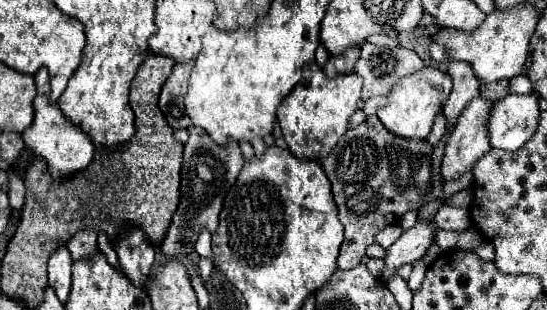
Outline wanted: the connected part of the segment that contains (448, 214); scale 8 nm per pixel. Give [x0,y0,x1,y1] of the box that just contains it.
[435,203,469,231]

